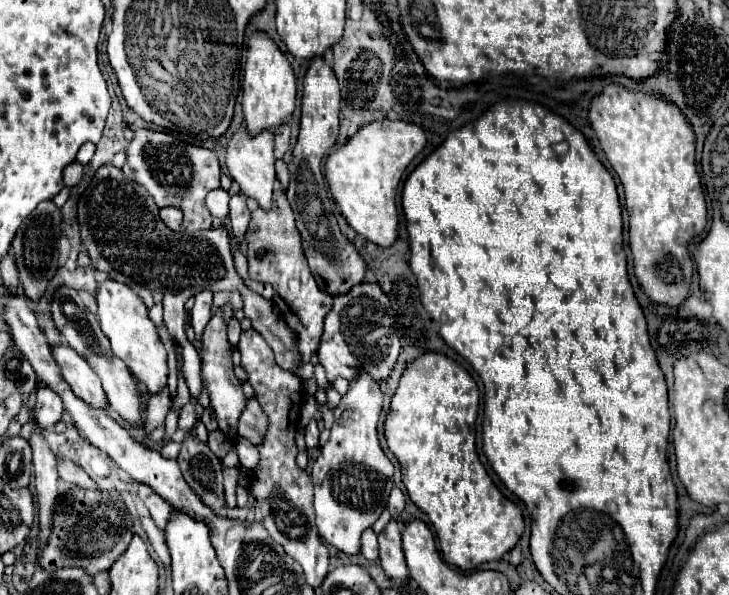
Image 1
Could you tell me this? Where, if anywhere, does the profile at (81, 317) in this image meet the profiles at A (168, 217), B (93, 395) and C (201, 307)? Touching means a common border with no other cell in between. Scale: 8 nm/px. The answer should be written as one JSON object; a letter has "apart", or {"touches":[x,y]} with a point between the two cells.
{"A":"apart","B":{"touches":[90,367]},"C":"apart"}

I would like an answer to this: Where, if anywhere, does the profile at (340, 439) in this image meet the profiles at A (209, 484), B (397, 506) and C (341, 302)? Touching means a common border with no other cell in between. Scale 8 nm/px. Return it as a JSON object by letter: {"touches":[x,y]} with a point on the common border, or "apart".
{"A":"apart","B":{"touches":[388,496]},"C":{"touches":[367,372]}}

